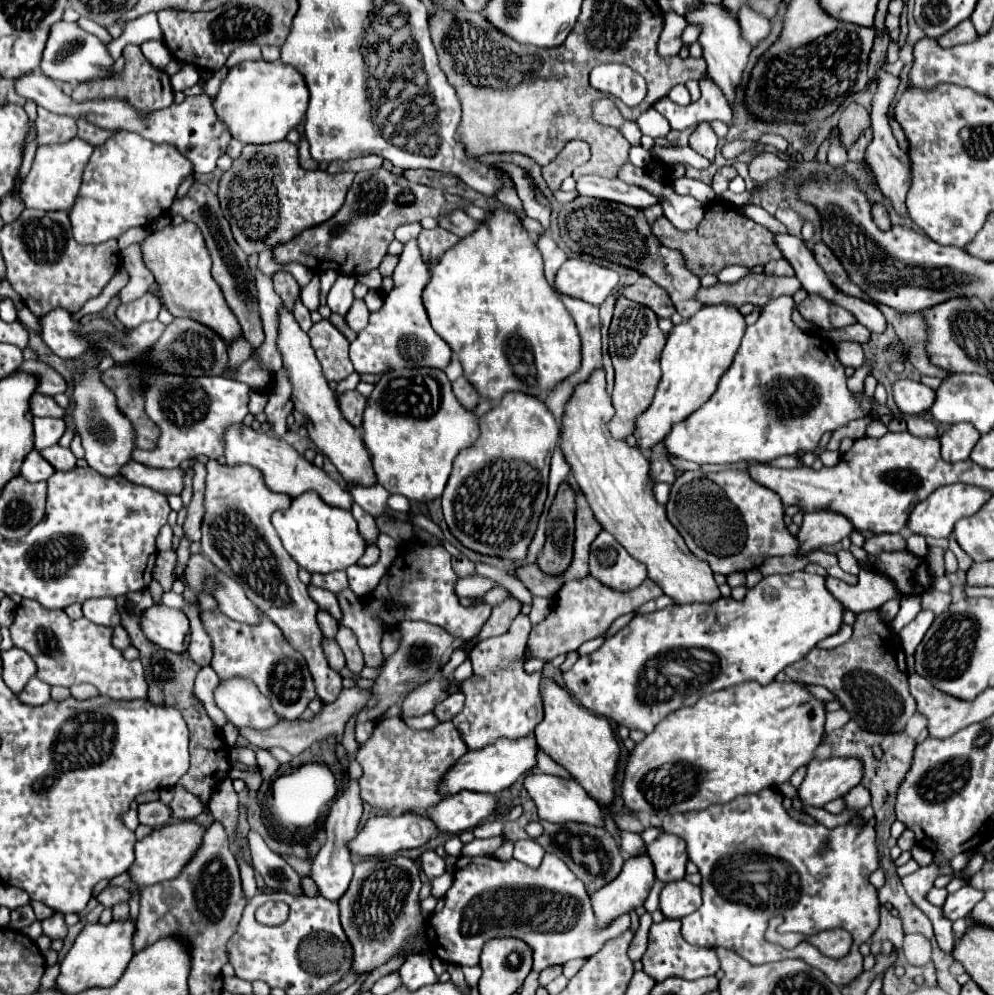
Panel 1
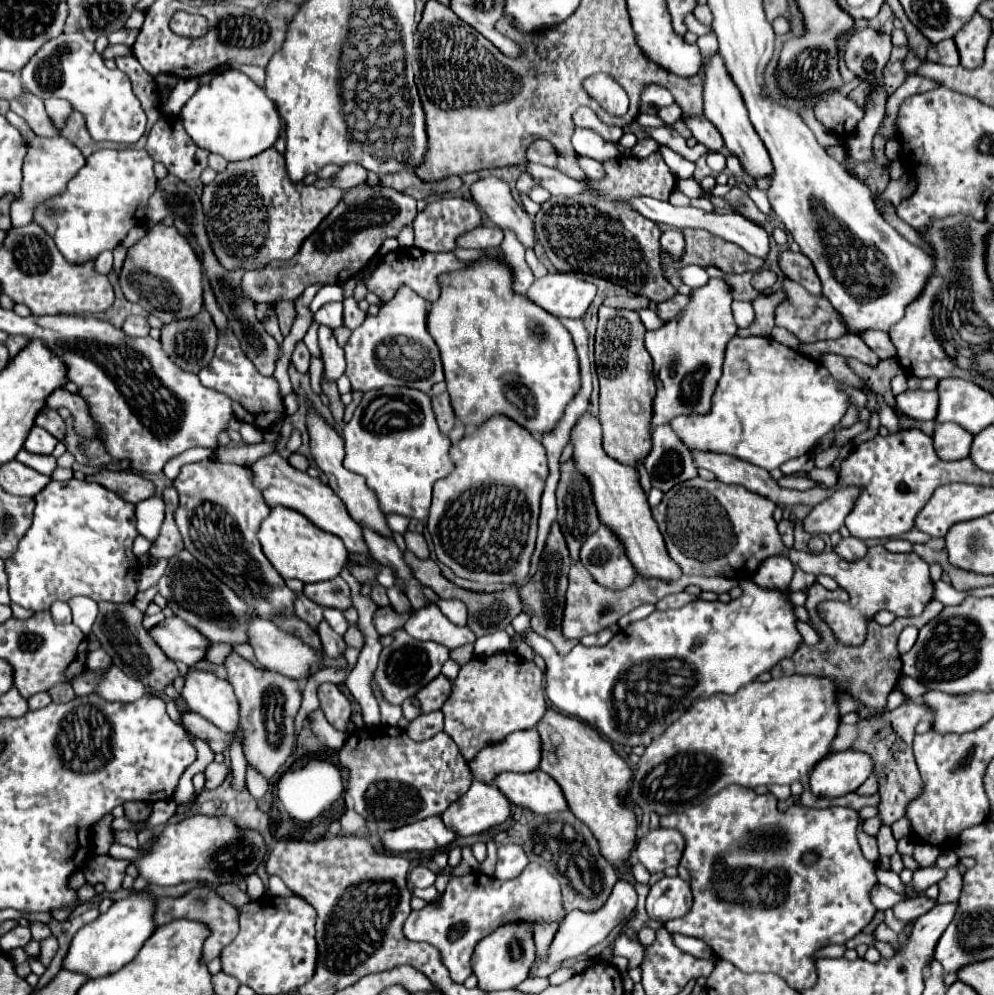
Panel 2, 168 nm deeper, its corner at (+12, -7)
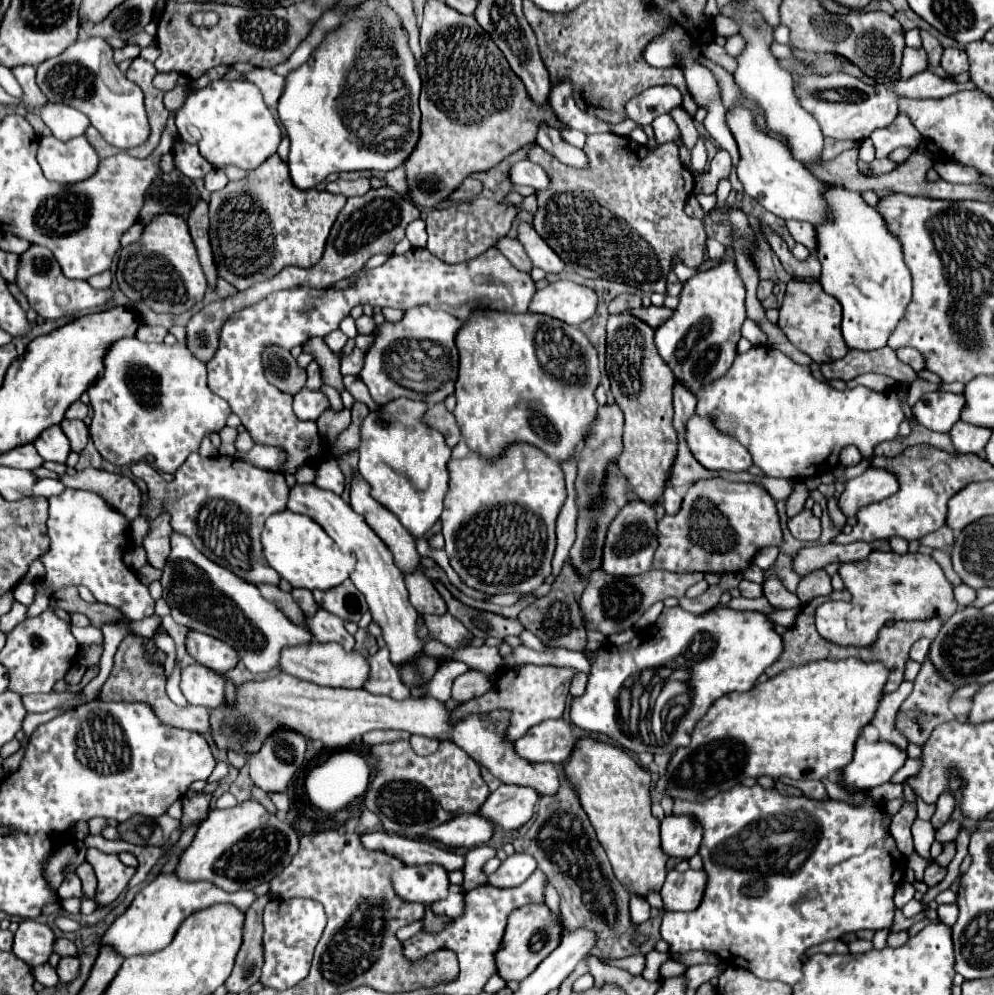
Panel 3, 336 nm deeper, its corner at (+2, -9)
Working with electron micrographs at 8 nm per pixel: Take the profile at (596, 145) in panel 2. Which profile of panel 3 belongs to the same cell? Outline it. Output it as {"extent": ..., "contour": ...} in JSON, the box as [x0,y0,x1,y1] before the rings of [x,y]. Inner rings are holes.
{"extent":[561,129,585,149],"contour":[[[563,129],[563,131],[561,131],[561,137],[563,137],[565,143],[575,145],[575,147],[579,147],[579,149],[585,145],[585,135],[583,135],[581,131],[569,131],[569,129]]]}

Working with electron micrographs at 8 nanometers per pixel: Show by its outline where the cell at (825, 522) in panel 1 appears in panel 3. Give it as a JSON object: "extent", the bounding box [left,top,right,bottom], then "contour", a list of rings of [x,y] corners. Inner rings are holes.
{"extent":[839,467,899,517],"contour":[[[869,467],[863,475],[851,479],[845,485],[845,491],[839,495],[839,507],[847,517],[853,517],[859,507],[883,501],[889,495],[897,493],[899,481],[893,473],[881,467]]]}

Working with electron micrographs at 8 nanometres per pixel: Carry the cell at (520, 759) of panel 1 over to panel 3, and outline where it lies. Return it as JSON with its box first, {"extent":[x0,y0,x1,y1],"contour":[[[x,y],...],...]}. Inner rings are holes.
{"extent":[515,719,577,763],"contour":[[[549,719],[533,725],[521,739],[515,741],[515,751],[529,761],[563,763],[571,757],[577,745],[571,723],[565,719]]]}

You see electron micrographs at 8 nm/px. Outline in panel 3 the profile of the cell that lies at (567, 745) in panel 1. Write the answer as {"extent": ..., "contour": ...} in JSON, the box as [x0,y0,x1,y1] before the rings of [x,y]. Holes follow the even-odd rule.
{"extent":[565,739,669,897],"contour":[[[581,739],[577,743],[565,771],[579,793],[581,805],[595,827],[617,881],[631,895],[639,897],[647,897],[649,891],[661,891],[669,855],[661,849],[659,819],[651,815],[651,775],[623,749],[593,739]]]}

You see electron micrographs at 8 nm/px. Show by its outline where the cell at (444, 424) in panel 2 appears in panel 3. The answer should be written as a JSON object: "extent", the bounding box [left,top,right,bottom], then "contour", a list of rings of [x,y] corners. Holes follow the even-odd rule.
{"extent":[423,403,461,447],"contour":[[[443,403],[429,407],[423,421],[425,421],[425,425],[437,429],[445,437],[449,447],[455,447],[461,441],[461,433],[459,433],[459,427],[455,423],[455,417],[453,417],[453,413],[449,413],[445,409]]]}

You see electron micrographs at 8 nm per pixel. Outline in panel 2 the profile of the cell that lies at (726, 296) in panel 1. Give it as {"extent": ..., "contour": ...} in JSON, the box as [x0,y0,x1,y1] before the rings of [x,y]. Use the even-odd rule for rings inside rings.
{"extent":[657,293,691,321],"contour":[[[677,293],[677,295],[671,297],[667,303],[661,303],[661,305],[659,305],[659,313],[657,313],[657,315],[659,315],[663,321],[675,319],[675,317],[687,307],[689,299],[691,299],[691,295],[681,295],[681,293]]]}

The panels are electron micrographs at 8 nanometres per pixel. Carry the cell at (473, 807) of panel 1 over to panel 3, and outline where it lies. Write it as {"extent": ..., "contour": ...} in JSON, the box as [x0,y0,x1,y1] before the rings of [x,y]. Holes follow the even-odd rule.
{"extent":[481,785,539,829],"contour":[[[501,785],[489,795],[489,801],[481,807],[481,815],[503,829],[519,829],[525,825],[539,801],[539,793],[521,785]]]}

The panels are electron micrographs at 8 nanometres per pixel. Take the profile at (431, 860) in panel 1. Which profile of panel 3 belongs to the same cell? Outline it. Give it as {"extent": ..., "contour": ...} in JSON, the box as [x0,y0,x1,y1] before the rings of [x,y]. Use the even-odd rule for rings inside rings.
{"extent":[391,863,449,907],"contour":[[[437,863],[427,865],[403,865],[399,871],[391,873],[393,889],[397,897],[405,903],[421,903],[431,907],[433,903],[447,897],[449,873]]]}

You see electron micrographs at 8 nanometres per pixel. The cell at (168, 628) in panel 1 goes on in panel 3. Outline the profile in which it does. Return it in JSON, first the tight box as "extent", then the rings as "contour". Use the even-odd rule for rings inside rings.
{"extent":[187,631,239,675],"contour":[[[191,631],[187,635],[187,651],[197,663],[221,675],[239,663],[239,655],[231,645],[197,631]]]}

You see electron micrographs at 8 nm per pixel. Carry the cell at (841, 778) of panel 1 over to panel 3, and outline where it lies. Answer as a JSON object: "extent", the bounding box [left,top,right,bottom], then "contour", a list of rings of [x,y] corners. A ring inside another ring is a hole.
{"extent":[843,739,907,789],"contour":[[[859,739],[853,761],[843,769],[843,783],[857,789],[873,789],[887,783],[907,761],[907,753],[887,741]]]}

